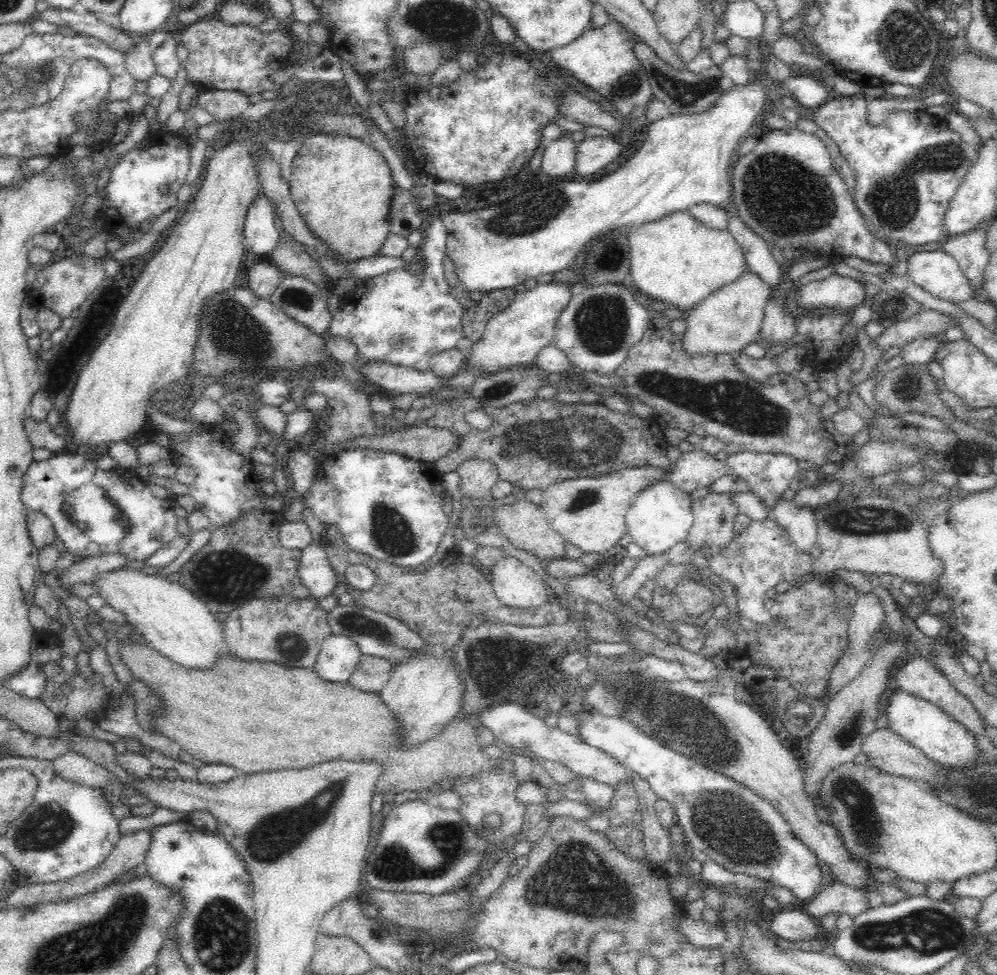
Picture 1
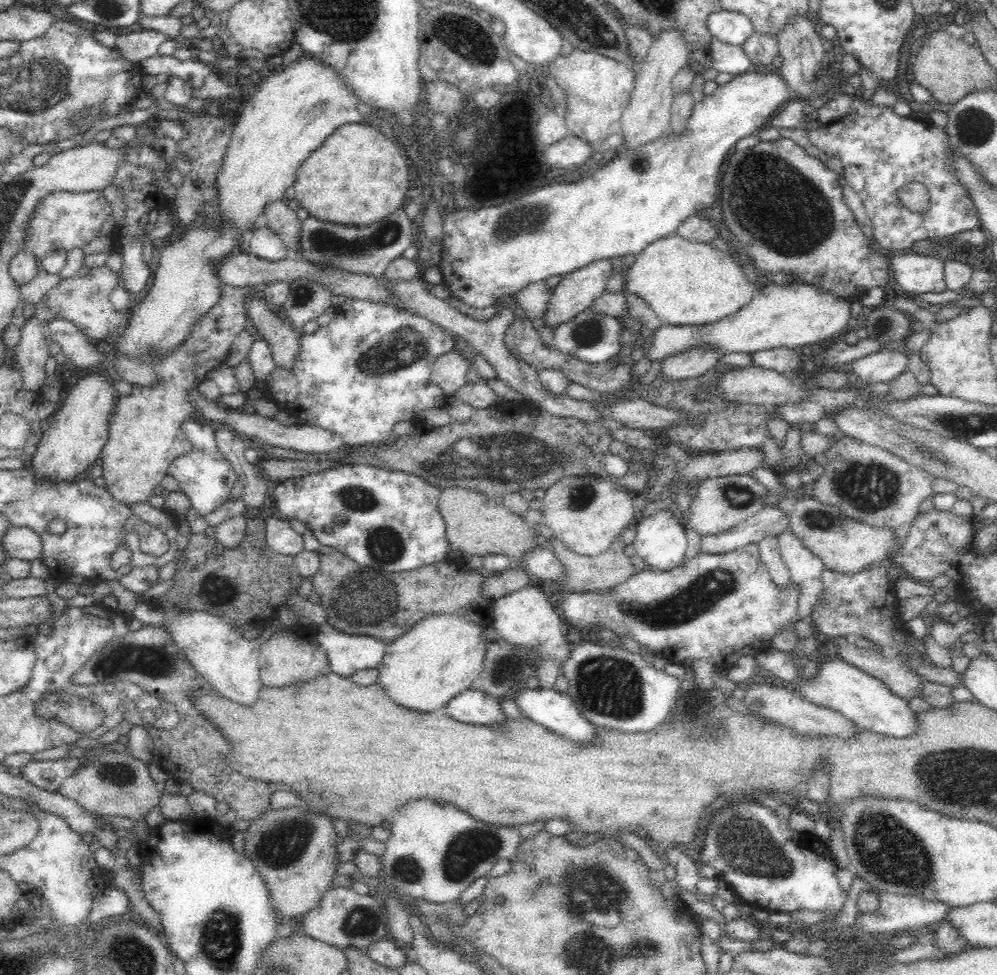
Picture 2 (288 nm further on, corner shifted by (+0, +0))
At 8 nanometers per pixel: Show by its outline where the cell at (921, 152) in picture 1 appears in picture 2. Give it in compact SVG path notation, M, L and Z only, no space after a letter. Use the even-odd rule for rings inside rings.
M854 100L854 106L850 112L832 122L832 124L820 124L818 120L810 120L808 126L808 140L812 146L816 146L820 152L838 158L842 162L842 174L848 186L860 196L862 206L866 208L866 214L874 226L874 240L882 246L884 252L904 252L912 248L914 242L924 240L924 238L944 238L950 234L958 232L968 232L972 228L978 228L978 212L974 208L974 202L970 200L968 192L956 182L952 164L950 164L950 138L944 132L944 128L936 128L930 120L928 122L918 122L916 118L898 118L892 108L888 106L868 106L868 102L858 102ZM908 182L922 182L928 192L930 192L930 212L926 214L914 214L908 208L902 206L898 200L898 190L906 186Z

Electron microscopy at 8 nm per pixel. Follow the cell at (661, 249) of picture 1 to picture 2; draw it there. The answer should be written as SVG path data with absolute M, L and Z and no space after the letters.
M670 236L670 240L656 240L648 248L644 248L632 268L624 268L626 272L626 294L640 296L654 314L664 322L664 326L700 326L700 324L714 324L740 312L754 296L756 288L748 284L742 266L730 252L714 250L710 244L690 242L682 236Z

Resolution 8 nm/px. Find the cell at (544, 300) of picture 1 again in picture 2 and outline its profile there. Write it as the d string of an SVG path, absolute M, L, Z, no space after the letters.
M598 260L564 276L560 286L554 288L544 320L540 320L538 324L552 326L554 330L560 324L576 318L580 312L588 310L588 306L592 306L592 302L606 292L608 278L612 274L612 260Z

